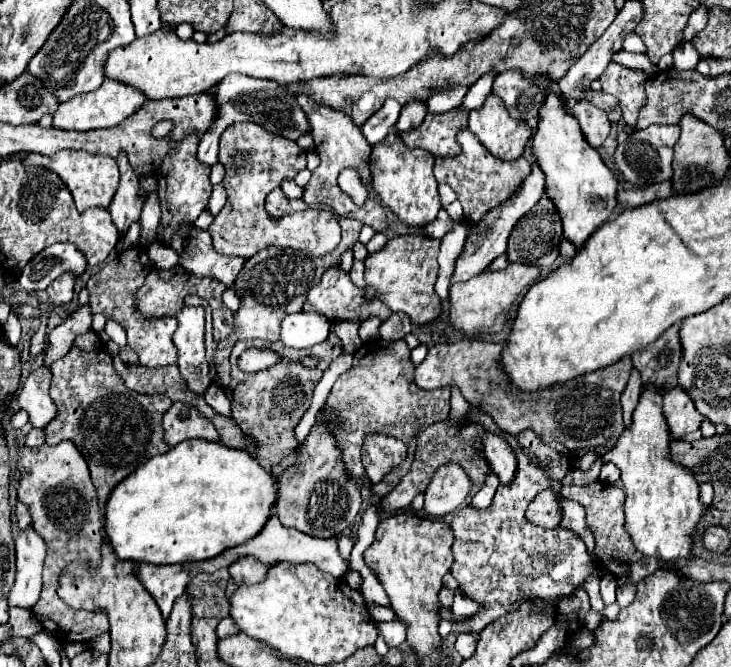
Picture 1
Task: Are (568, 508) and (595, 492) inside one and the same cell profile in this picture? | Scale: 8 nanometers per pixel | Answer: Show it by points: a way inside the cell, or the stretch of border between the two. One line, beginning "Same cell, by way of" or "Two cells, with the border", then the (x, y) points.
Two cells, with the border (561, 499), (577, 501), (584, 507), (586, 525), (591, 528), (594, 536), (594, 561)

